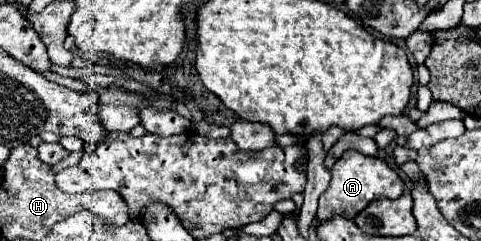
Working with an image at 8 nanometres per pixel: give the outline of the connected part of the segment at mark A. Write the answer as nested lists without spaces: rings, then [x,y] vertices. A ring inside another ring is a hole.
[[[351,149],[351,151],[343,153],[343,157],[339,157],[339,161],[331,167],[331,183],[329,183],[327,191],[319,197],[317,219],[327,221],[335,215],[353,219],[373,199],[379,199],[379,197],[397,199],[403,191],[405,191],[405,181],[397,175],[397,171],[393,171],[387,165],[387,161],[377,159],[377,157],[369,157],[369,155],[363,155],[355,149]]]

